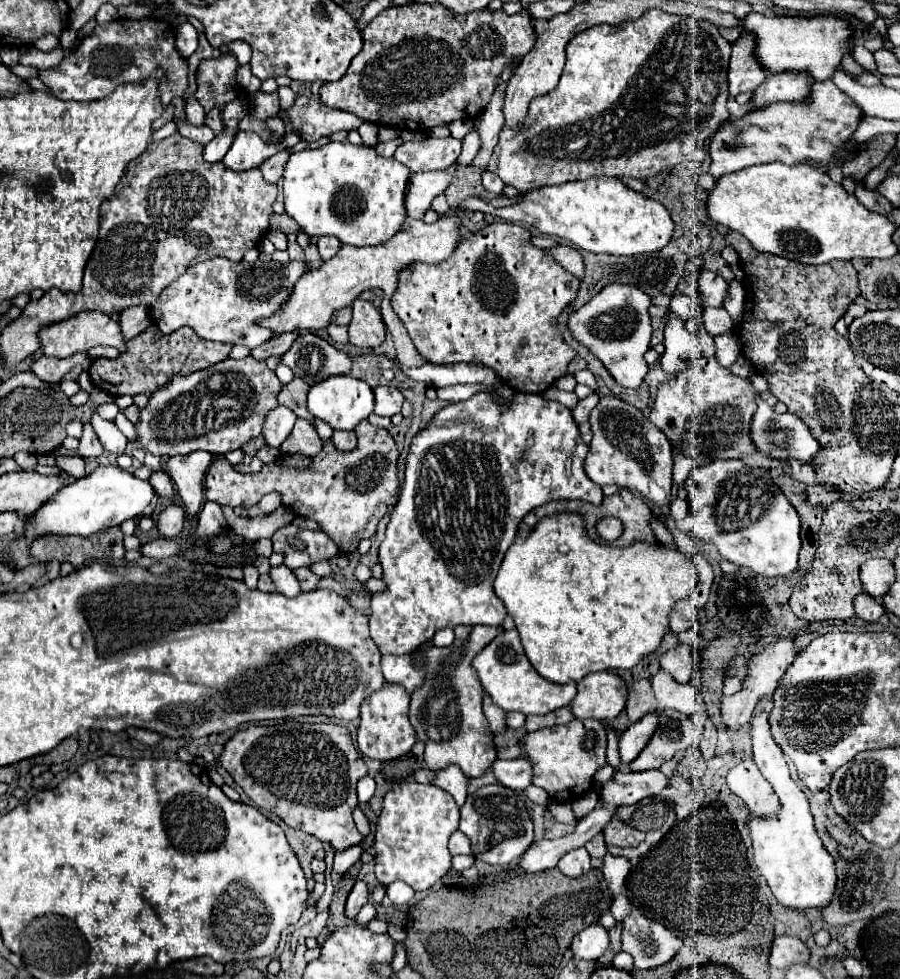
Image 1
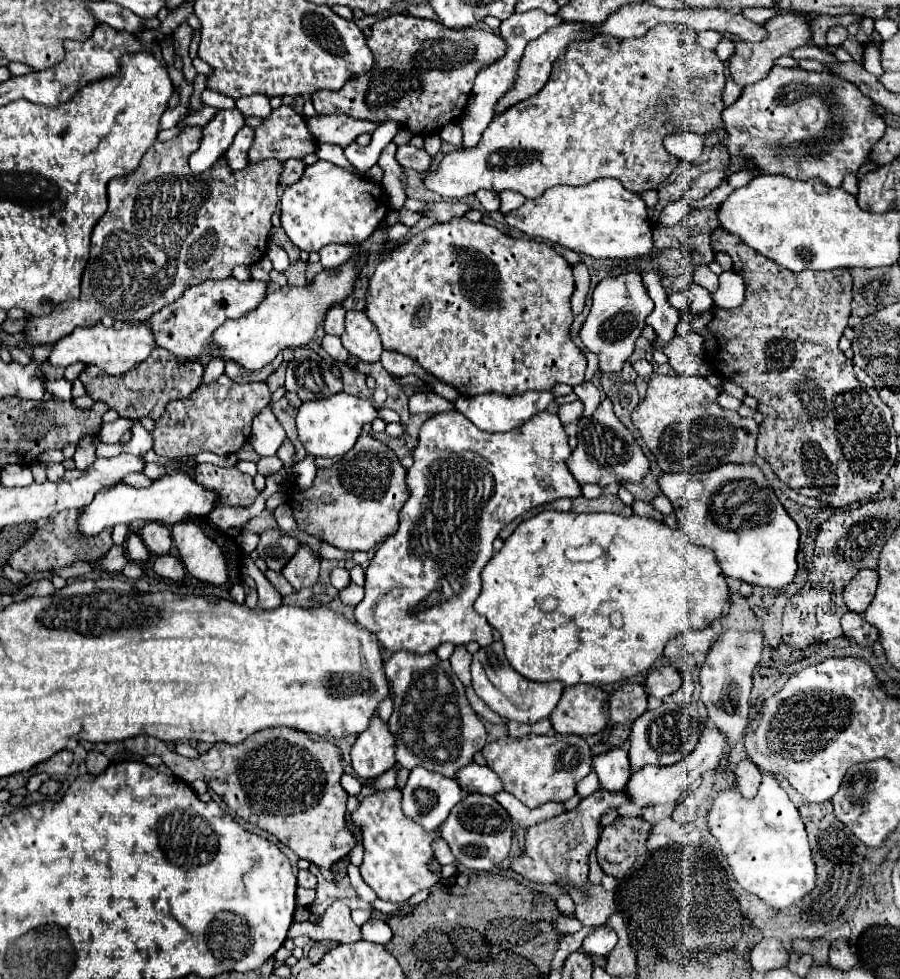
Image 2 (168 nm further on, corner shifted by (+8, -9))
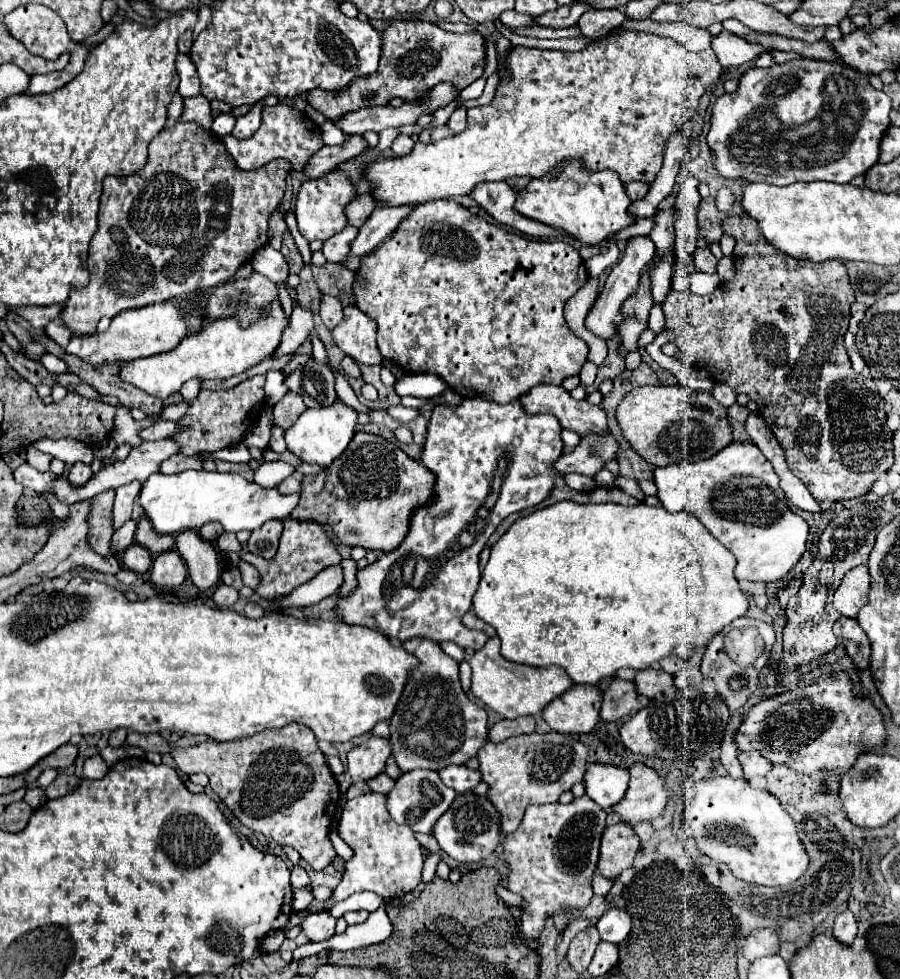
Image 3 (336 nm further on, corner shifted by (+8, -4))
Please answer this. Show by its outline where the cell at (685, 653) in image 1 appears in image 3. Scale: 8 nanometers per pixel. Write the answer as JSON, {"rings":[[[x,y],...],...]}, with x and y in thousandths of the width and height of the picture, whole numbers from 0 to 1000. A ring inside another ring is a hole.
{"rings":[[[714,683],[714,685],[708,685],[706,700],[712,710],[726,714],[728,710],[732,710],[737,706],[748,704],[750,696],[748,696],[748,689],[739,687],[737,683]]]}

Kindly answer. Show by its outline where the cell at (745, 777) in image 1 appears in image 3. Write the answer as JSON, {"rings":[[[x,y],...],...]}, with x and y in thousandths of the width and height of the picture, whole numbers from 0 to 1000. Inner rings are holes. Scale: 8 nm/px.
{"rings":[[[843,767],[821,769],[821,779],[826,783],[826,792],[830,798],[837,796],[837,792],[850,792],[859,783]]]}

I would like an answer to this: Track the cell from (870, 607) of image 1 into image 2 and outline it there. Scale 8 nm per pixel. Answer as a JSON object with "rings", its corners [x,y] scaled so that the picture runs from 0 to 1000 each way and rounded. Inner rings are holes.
{"rings":[[[941,625],[934,631],[934,644],[937,644],[939,652],[948,654],[957,662],[968,662],[974,656],[974,641],[970,641],[968,637],[963,637],[957,627]]]}

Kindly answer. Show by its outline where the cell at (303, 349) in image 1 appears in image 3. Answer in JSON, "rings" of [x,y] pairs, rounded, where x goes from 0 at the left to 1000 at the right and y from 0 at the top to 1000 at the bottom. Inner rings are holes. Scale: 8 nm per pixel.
{"rings":[[[343,367],[341,373],[328,377],[317,385],[317,393],[321,399],[332,401],[341,416],[361,416],[374,408],[372,401],[372,385],[361,371]]]}

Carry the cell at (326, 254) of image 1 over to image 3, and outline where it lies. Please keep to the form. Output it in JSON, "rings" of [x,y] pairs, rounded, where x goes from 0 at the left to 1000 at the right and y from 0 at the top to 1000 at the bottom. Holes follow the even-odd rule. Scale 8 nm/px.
{"rings":[[[386,230],[379,238],[370,240],[368,244],[363,244],[359,248],[359,260],[361,260],[361,265],[368,267],[368,269],[379,269],[386,263],[388,252],[390,252],[392,244],[397,242],[397,238],[399,238],[397,232]]]}

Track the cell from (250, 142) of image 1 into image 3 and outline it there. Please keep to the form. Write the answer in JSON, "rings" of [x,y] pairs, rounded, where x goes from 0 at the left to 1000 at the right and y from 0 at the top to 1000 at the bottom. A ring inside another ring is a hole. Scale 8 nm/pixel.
{"rings":[[[281,107],[281,111],[270,117],[270,120],[263,120],[263,128],[259,130],[259,140],[263,142],[274,142],[279,140],[290,128],[290,107]]]}

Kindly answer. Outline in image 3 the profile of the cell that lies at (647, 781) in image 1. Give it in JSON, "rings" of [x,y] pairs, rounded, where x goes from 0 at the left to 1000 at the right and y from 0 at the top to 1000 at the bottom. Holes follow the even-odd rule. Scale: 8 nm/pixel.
{"rings":[[[652,812],[639,814],[634,820],[592,822],[583,828],[579,845],[561,855],[561,877],[568,894],[563,908],[583,918],[579,953],[583,959],[597,959],[608,935],[626,926],[648,928],[659,910],[657,894],[663,888],[666,859],[672,845],[668,845],[668,824]]]}

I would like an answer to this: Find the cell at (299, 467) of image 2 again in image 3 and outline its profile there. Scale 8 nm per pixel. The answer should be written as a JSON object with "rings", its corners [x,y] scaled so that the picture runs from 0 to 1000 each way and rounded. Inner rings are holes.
{"rings":[[[203,481],[194,485],[168,485],[154,504],[154,514],[177,544],[199,544],[206,540],[223,540],[232,532],[241,532],[250,542],[263,544],[286,540],[299,530],[317,530],[332,514],[332,504],[307,506],[307,498],[296,499],[268,489],[263,483]]]}

